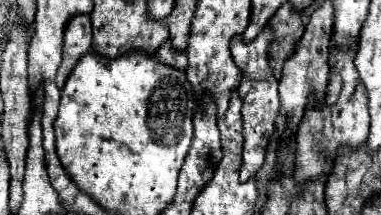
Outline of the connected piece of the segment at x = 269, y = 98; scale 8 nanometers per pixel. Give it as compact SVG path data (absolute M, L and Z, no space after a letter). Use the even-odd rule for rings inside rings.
M266 27L254 41L244 41L244 37L234 37L230 43L230 51L234 55L234 63L242 69L244 77L238 87L238 95L244 101L242 107L242 119L244 119L244 163L240 167L240 179L248 181L256 175L256 171L264 165L266 147L274 135L274 123L278 117L278 79L272 73L270 61L268 61L268 49L272 45L274 31Z

